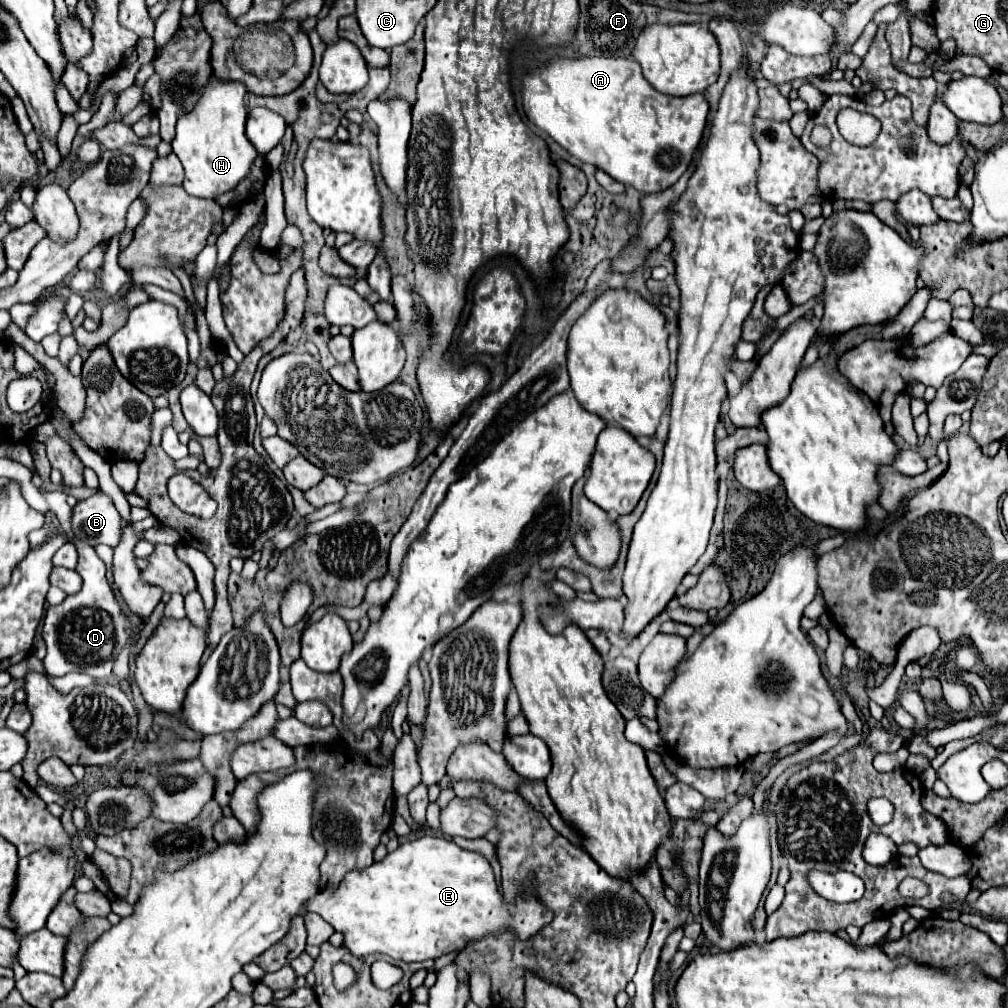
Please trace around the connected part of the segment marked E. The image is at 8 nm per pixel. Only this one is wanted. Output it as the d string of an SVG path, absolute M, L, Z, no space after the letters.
M437 835L405 841L395 851L387 853L383 861L375 861L365 869L347 873L337 889L323 889L317 897L313 897L307 911L321 915L337 933L343 933L343 947L347 947L355 957L383 953L395 961L407 963L437 959L445 953L461 951L469 941L481 939L489 933L497 935L503 929L513 929L519 939L529 939L553 919L533 895L523 895L513 905L505 903L487 859Z

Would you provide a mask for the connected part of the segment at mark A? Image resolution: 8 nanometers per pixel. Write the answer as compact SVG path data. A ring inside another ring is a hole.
M553 57L547 63L539 65L537 69L533 69L531 73L525 73L521 79L521 93L523 93L523 109L525 115L531 123L535 123L541 131L545 131L549 137L553 137L567 153L571 153L573 157L577 157L583 163L591 163L597 169L603 169L605 173L609 173L613 179L621 181L623 185L635 187L641 193L655 193L659 189L667 189L669 185L673 185L689 167L693 153L699 147L699 141L703 137L703 129L707 123L707 113L709 113L709 105L705 101L705 97L701 93L697 95L687 95L687 97L671 97L671 95L663 95L659 91L655 91L647 79L641 73L641 65L635 59L621 59L621 57L579 57L579 59L567 59L567 57ZM661 153L671 153L673 155L673 165L665 167L659 163L659 155Z

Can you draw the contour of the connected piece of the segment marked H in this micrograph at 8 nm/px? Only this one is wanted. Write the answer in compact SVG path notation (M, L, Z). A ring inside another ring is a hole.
M209 77L199 101L187 113L177 119L177 133L173 139L173 153L179 157L185 169L183 189L201 199L213 199L217 193L231 191L249 173L249 165L257 157L257 149L245 135L245 105L247 87L243 81L221 81Z

